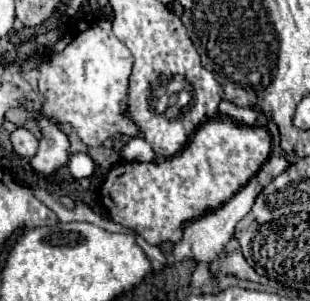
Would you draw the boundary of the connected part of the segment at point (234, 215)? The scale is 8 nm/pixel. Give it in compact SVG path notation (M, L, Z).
M270 157L264 165L262 165L262 169L248 181L248 185L244 185L232 199L228 199L220 209L216 209L216 211L210 211L208 215L204 215L204 217L200 217L200 219L196 219L196 221L192 221L190 225L186 225L184 227L184 235L182 235L182 239L178 241L178 243L174 243L174 259L176 261L184 261L184 259L190 259L190 257L194 257L196 261L214 261L220 253L222 253L222 249L226 247L226 243L228 243L228 239L234 235L234 229L236 229L236 225L238 225L238 221L242 221L242 217L246 217L246 213L250 213L250 209L252 209L252 205L254 205L254 201L256 201L256 197L258 197L258 193L274 179L274 177L278 177L280 173L284 173L286 169L288 169L288 157Z

